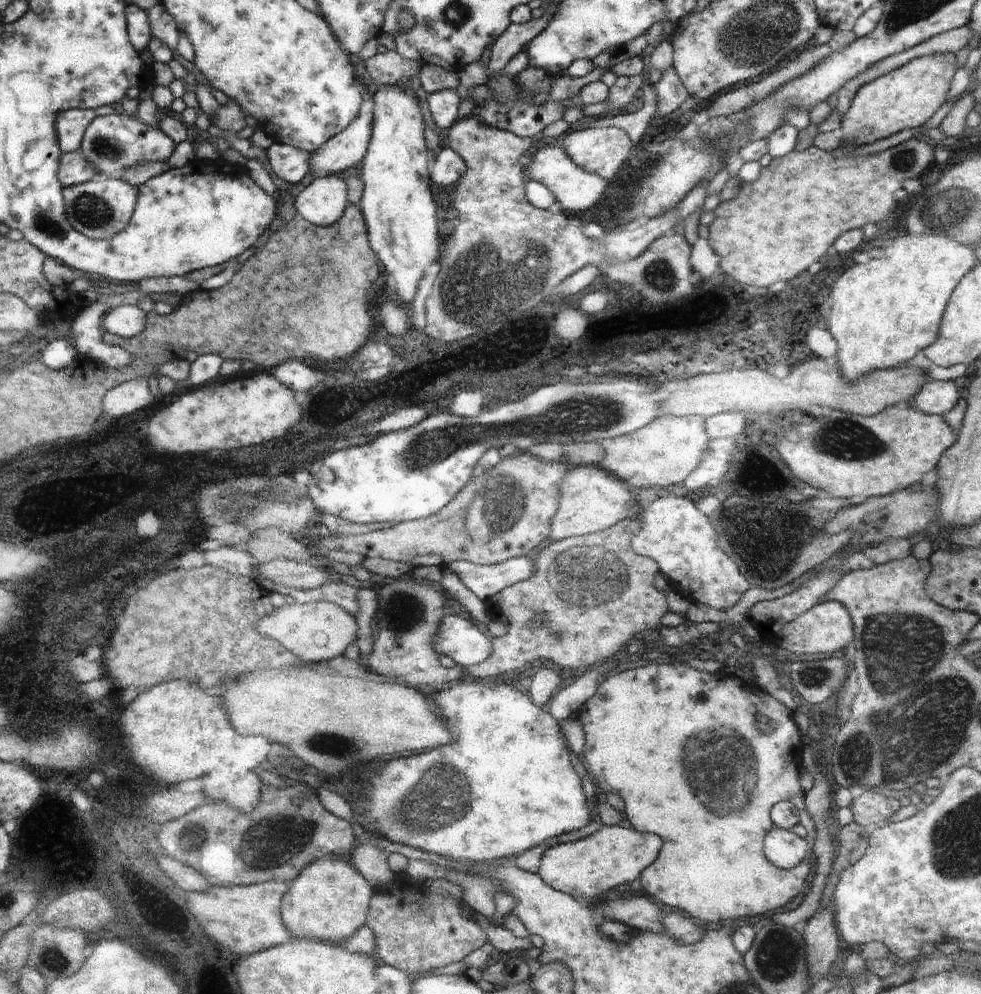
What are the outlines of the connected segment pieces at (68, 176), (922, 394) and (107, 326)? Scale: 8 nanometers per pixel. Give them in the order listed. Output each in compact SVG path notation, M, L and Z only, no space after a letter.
M82 150L63 154L59 177L66 188L84 184L98 173L97 166L84 156Z
M928 380L911 396L911 407L928 415L942 415L955 407L960 398L954 381Z
M122 305L108 312L104 320L104 329L111 333L132 338L147 329L149 313L138 305Z

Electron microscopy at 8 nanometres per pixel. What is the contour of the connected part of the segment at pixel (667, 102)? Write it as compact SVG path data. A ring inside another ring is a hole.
M673 67L664 70L661 75L660 81L654 85L654 90L656 90L654 116L666 116L670 112L679 111L680 104L687 100L689 95Z

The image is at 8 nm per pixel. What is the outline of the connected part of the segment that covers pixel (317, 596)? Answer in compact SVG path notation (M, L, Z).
M332 580L327 583L321 584L320 587L315 589L288 589L282 585L275 585L274 590L280 594L287 594L292 596L296 603L312 603L318 601L328 601L345 608L354 618L358 610L358 602L356 601L356 594L358 588L341 582L340 580Z

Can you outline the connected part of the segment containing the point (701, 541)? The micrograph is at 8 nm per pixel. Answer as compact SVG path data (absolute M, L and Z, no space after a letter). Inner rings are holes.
M658 497L642 510L639 517L642 527L632 539L632 548L643 557L650 557L660 565L660 572L670 582L672 590L687 599L690 603L706 604L716 610L732 608L742 598L742 594L752 586L740 574L734 561L720 548L718 535L706 516L698 514L698 508L688 498Z

